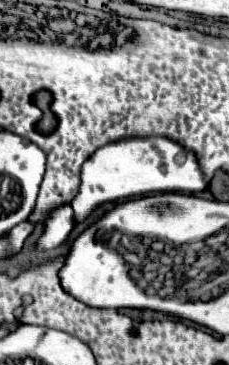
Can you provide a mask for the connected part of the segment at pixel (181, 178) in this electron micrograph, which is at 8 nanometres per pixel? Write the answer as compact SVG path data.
M146 137L146 139L124 139L118 143L104 145L82 165L82 185L80 193L72 201L74 221L86 221L100 205L112 201L126 201L134 197L144 197L150 193L200 193L208 187L200 165L188 149L166 139L166 137Z

